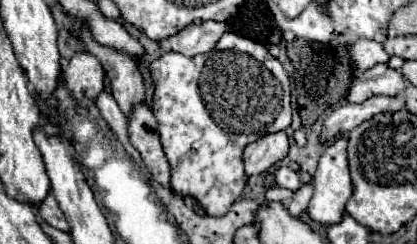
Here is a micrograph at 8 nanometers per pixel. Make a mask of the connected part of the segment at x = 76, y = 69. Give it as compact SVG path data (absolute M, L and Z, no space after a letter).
M81 51L71 57L69 67L63 71L63 79L75 101L81 101L83 97L95 101L103 91L105 71L91 53Z

